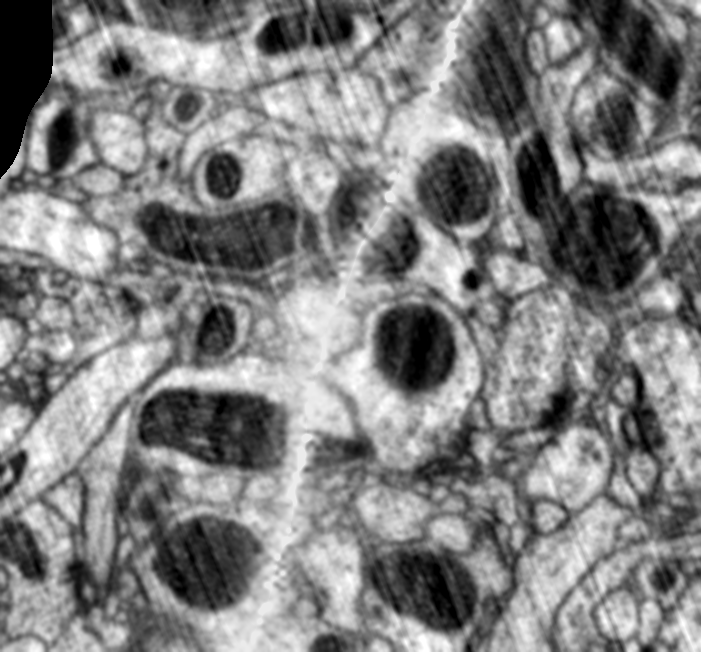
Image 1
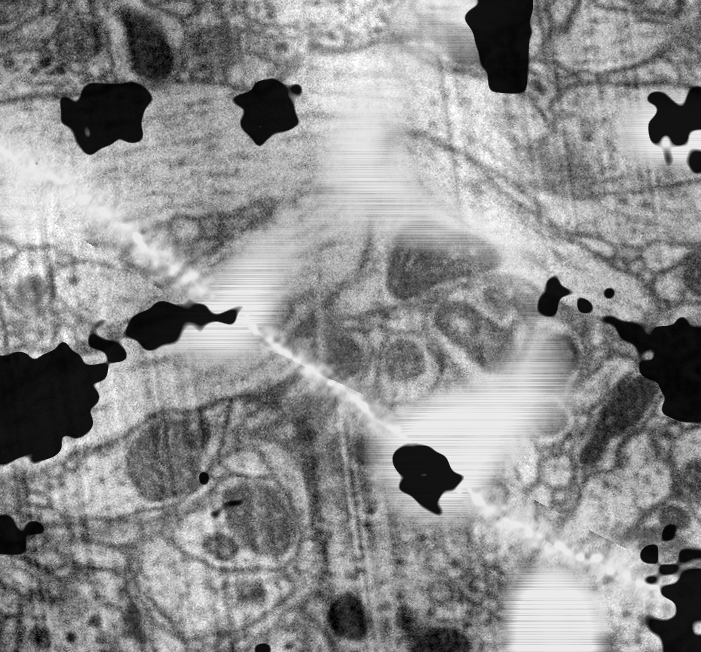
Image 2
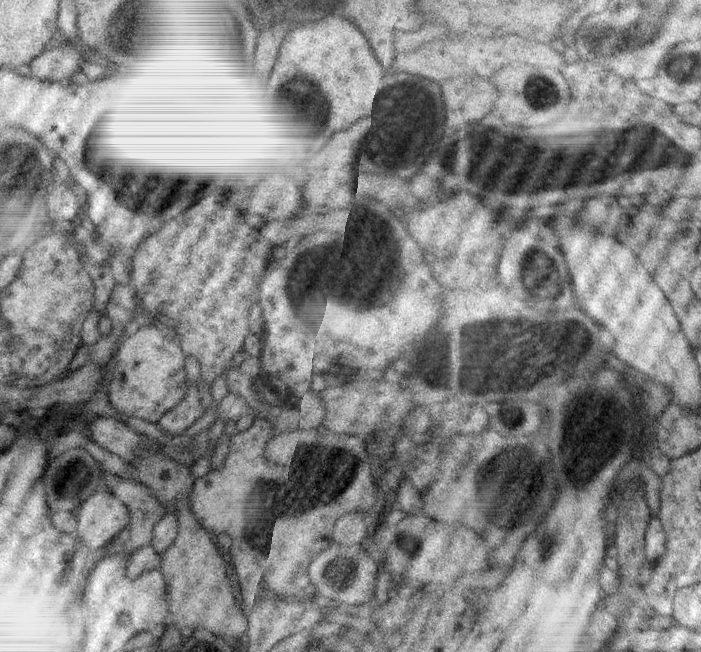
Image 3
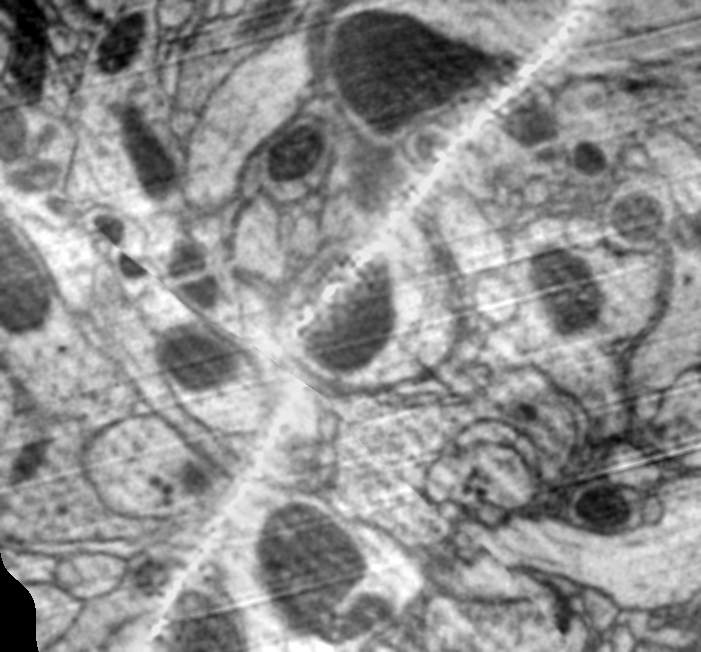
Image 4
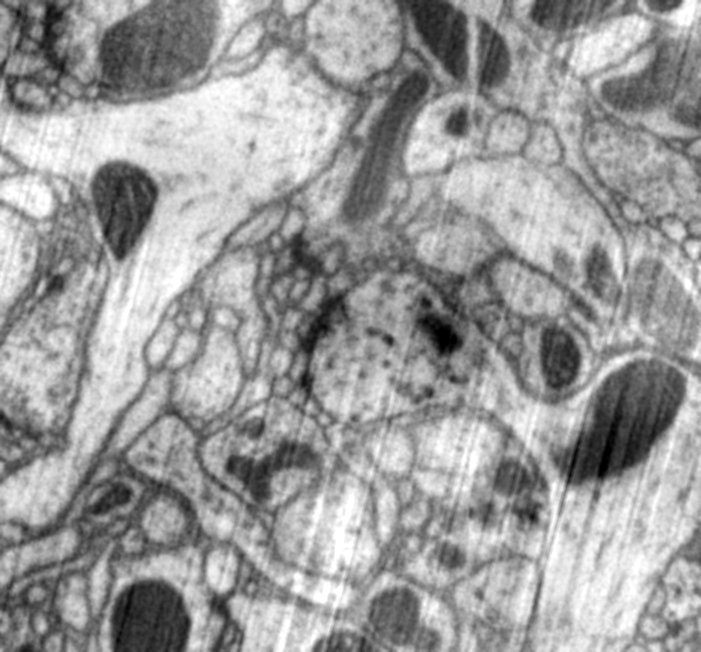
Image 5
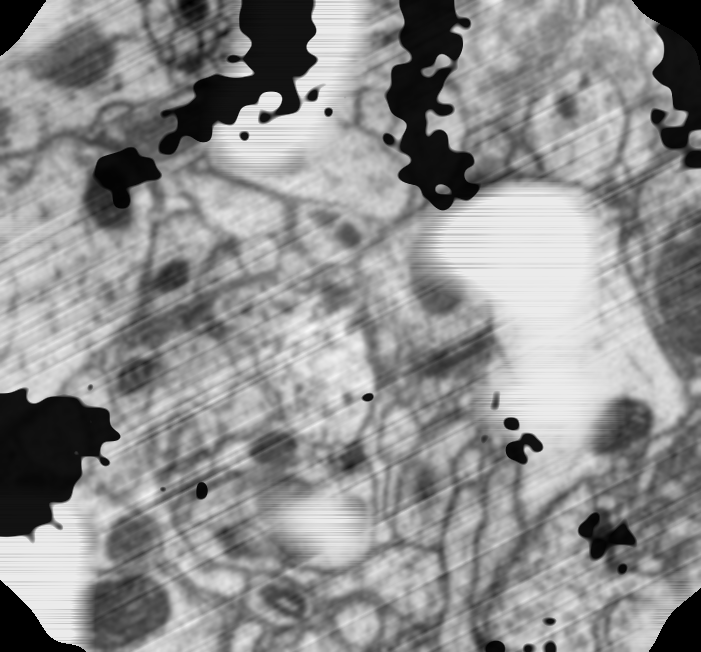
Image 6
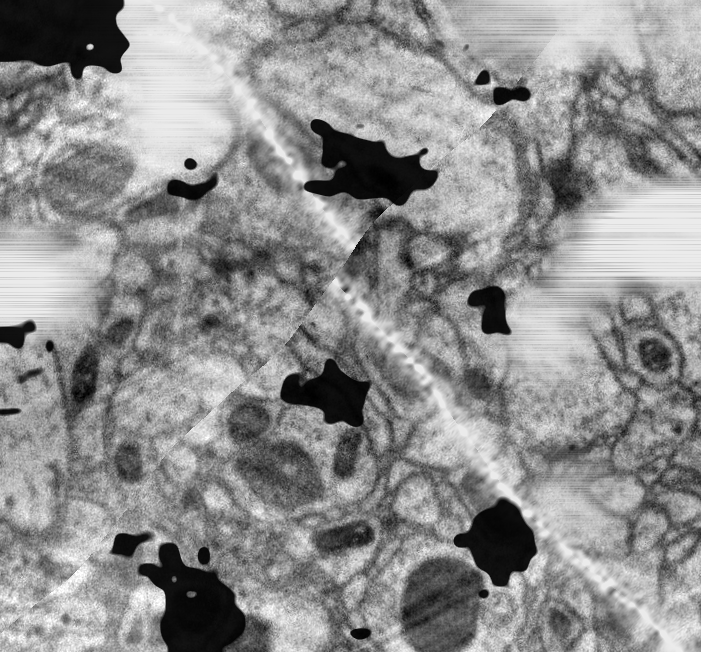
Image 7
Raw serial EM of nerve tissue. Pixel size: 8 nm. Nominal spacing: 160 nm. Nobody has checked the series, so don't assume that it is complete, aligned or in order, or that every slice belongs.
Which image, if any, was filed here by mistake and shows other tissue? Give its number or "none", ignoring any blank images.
2

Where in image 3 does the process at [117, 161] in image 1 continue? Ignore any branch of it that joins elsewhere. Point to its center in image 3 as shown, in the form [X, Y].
[689, 71]

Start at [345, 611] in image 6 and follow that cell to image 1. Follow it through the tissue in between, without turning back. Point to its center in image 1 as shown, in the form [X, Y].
[617, 616]

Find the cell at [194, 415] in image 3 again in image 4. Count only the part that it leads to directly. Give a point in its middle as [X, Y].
[495, 432]

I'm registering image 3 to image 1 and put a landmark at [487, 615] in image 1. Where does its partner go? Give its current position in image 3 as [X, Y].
[225, 534]

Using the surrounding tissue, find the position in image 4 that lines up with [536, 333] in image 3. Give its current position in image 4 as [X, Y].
[336, 146]

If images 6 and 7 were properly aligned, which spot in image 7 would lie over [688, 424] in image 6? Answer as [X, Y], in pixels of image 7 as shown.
[565, 155]

